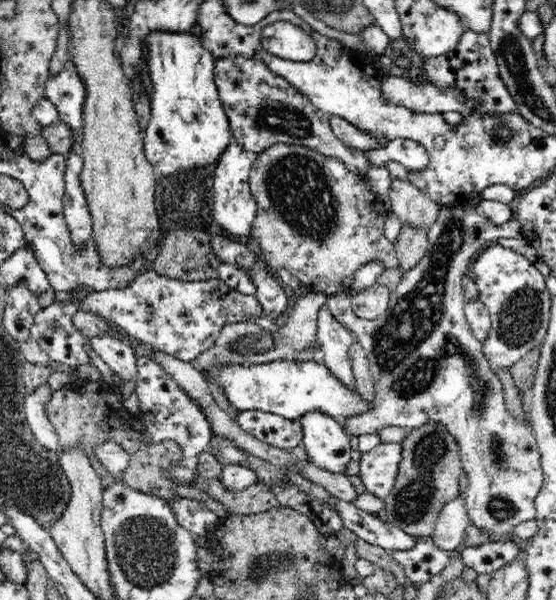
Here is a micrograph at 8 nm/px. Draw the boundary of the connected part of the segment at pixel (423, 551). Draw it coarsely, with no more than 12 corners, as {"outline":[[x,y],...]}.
{"outline":[[415,537],[412,549],[389,551],[415,584],[442,572],[453,551]]}

